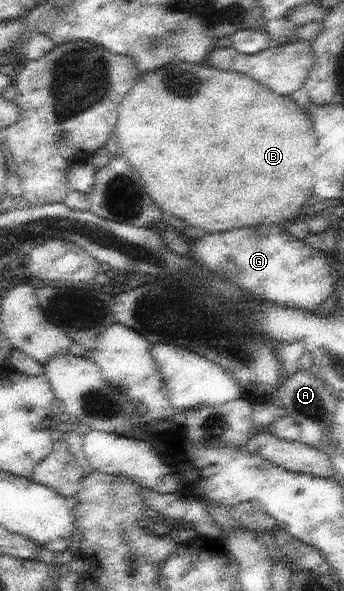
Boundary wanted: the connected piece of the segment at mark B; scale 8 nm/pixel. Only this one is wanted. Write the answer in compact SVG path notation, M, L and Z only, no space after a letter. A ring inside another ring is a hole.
M173 62L167 67L157 68L155 72L140 75L133 88L123 96L117 106L118 118L114 130L123 158L139 173L149 196L164 213L181 218L187 226L197 226L205 232L229 232L243 226L271 226L285 220L295 220L306 203L314 201L314 168L319 158L318 140L314 131L310 111L303 110L287 95L273 92L268 86L261 85L250 76L235 71L224 71L206 62L191 64Z

